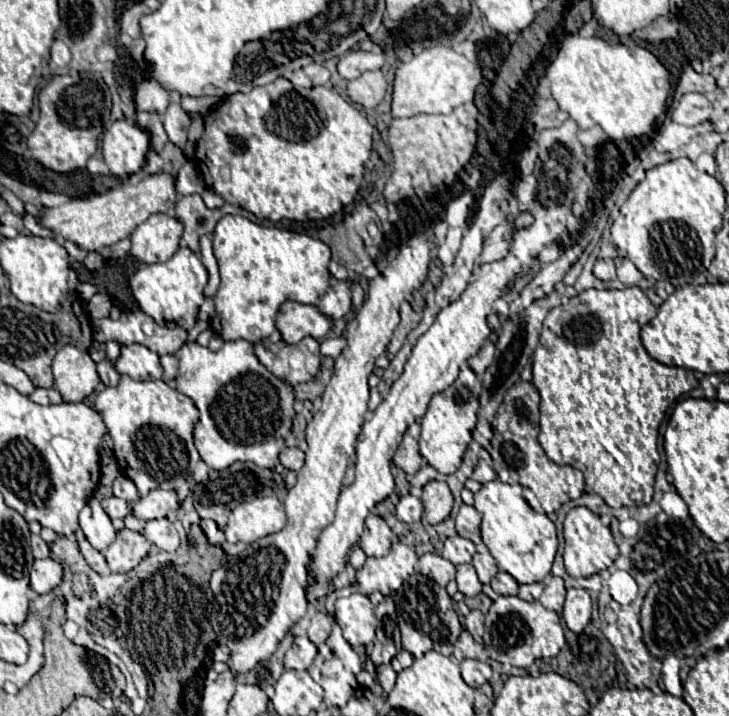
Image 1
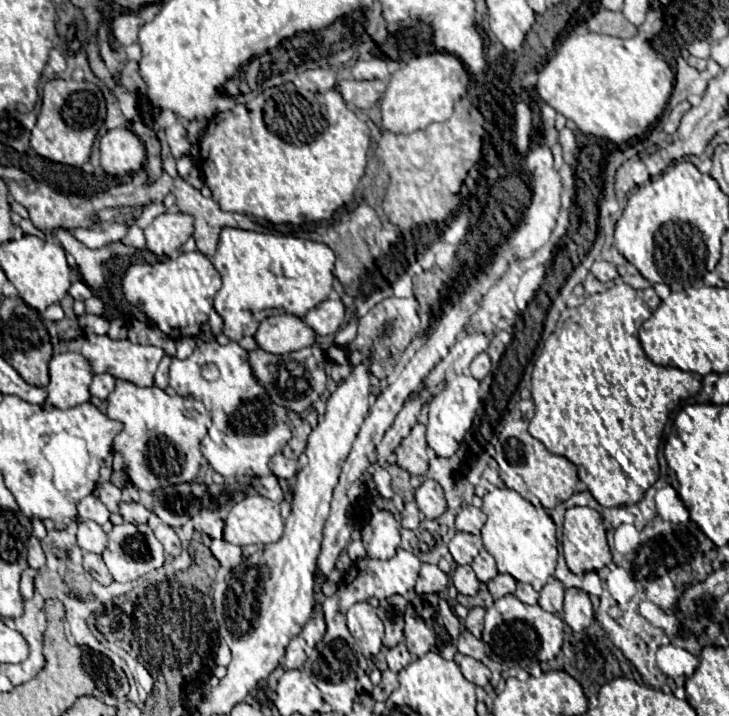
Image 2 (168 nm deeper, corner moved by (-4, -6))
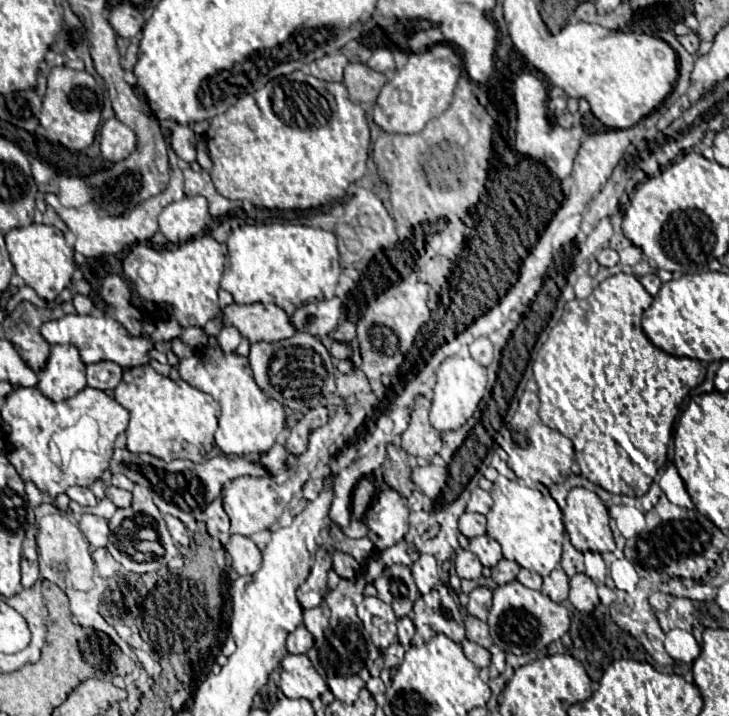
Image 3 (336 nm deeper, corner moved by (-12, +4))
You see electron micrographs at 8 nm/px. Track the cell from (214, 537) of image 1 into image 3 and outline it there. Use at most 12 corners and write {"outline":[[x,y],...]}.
{"outline":[[230,536],[232,568],[254,574],[262,566],[258,546],[246,536]]}

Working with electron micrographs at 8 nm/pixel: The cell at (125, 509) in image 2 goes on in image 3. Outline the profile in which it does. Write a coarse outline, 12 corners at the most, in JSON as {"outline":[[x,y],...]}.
{"outline":[[106,486],[106,498],[120,508],[130,506],[128,490]]}

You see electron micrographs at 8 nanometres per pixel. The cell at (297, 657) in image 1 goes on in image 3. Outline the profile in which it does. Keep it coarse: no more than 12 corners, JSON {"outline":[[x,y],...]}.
{"outline":[[304,626],[286,640],[290,654],[306,654],[314,644]]}

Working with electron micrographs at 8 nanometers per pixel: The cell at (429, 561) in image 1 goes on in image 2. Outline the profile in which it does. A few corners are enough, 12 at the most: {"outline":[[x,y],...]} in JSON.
{"outline":[[422,564],[416,592],[444,592],[448,574]]}

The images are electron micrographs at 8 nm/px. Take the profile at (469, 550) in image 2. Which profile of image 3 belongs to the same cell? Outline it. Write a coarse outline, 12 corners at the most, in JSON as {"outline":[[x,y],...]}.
{"outline":[[464,512],[460,532],[466,538],[486,534],[482,514]]}

